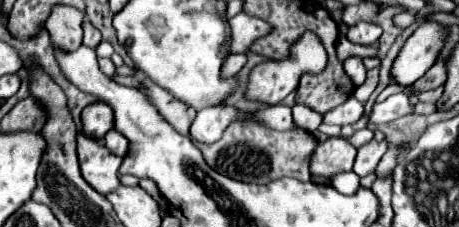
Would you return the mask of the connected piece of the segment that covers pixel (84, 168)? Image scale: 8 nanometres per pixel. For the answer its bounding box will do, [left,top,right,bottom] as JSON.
[77,136,121,194]

